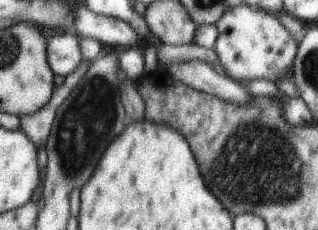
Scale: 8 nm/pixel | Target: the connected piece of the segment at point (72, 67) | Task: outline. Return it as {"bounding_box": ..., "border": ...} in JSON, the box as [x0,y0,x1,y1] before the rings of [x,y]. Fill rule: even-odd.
{"bounding_box":[49,32,84,77],"border":[[[76,32],[50,38],[49,58],[56,74],[70,77],[84,64],[84,52],[80,46],[81,38]]]}

